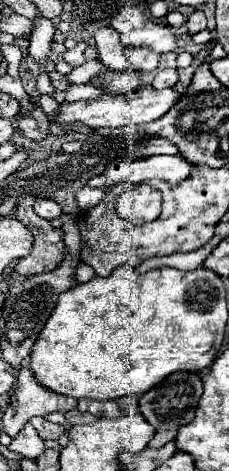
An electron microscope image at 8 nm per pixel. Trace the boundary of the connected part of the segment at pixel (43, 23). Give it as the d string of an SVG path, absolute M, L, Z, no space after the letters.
M45 17L33 19L33 33L31 33L31 45L29 45L29 55L37 61L43 61L51 53L51 41L53 41L55 25L53 21Z

